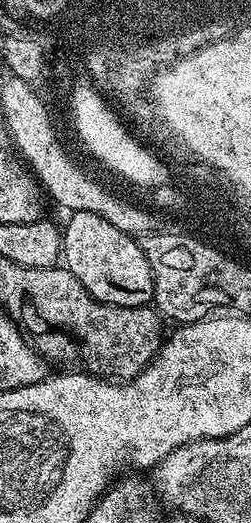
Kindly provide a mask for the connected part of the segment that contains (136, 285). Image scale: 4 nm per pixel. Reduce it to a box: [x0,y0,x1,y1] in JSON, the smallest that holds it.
[61,212,154,306]

